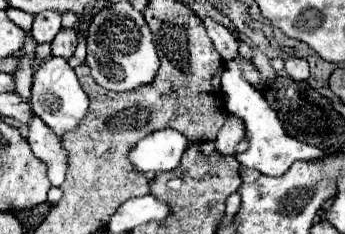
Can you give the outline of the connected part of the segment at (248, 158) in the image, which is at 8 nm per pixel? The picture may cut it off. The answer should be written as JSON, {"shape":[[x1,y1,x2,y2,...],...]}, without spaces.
{"shape":[[238,61,226,63,226,71,222,75,222,91,224,91,226,109,244,121,246,139,250,141,250,149,246,153,236,155,240,165,258,169,262,175,268,175,268,177,280,177,288,171,288,165,294,161,310,161,310,159,324,157,324,153,318,147,312,147,308,143,302,143,302,141,286,135,276,111,268,105,266,97,244,79,242,67]]}

